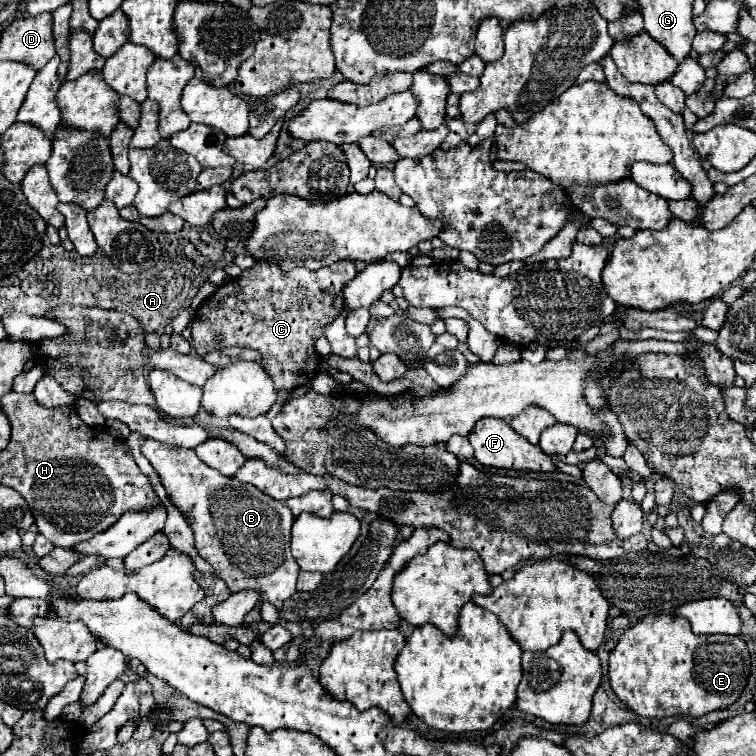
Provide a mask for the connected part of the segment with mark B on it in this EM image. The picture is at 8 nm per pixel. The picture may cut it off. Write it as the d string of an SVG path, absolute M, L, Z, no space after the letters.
M146 439L142 453L162 479L168 497L182 515L190 521L194 533L194 547L206 559L216 575L226 581L228 589L242 591L254 589L260 593L256 607L244 617L244 623L258 623L262 603L272 603L278 611L296 593L298 563L290 553L290 529L294 515L284 501L276 501L248 483L228 479L198 459L194 449L168 447Z

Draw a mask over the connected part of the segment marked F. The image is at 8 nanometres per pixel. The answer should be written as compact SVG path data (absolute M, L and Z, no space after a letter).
M496 417L480 419L474 425L468 439L474 447L474 457L480 465L502 467L502 469L526 469L526 471L554 471L556 469L540 445L526 443L526 439L522 435L518 435L516 431L512 431L508 421L504 421L504 419L496 419Z

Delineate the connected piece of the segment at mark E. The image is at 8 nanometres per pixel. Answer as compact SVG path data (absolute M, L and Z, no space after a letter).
M646 615L642 621L626 629L610 651L610 687L616 697L642 717L692 715L702 717L716 709L730 707L744 691L750 677L750 653L746 643L736 635L694 635L688 619L678 615Z

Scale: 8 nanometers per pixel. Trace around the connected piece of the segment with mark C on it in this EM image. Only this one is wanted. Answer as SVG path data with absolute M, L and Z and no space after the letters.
M258 261L254 267L242 271L240 277L226 281L220 285L214 295L202 303L194 323L192 323L192 341L194 351L204 359L212 351L220 351L224 347L250 347L260 351L264 359L264 371L272 377L276 389L292 389L310 383L318 373L320 355L314 349L318 337L322 337L324 323L330 323L336 315L342 313L340 291L346 283L356 277L356 267L352 261L336 261L330 267L308 271L308 269L292 269L280 271L278 263Z

